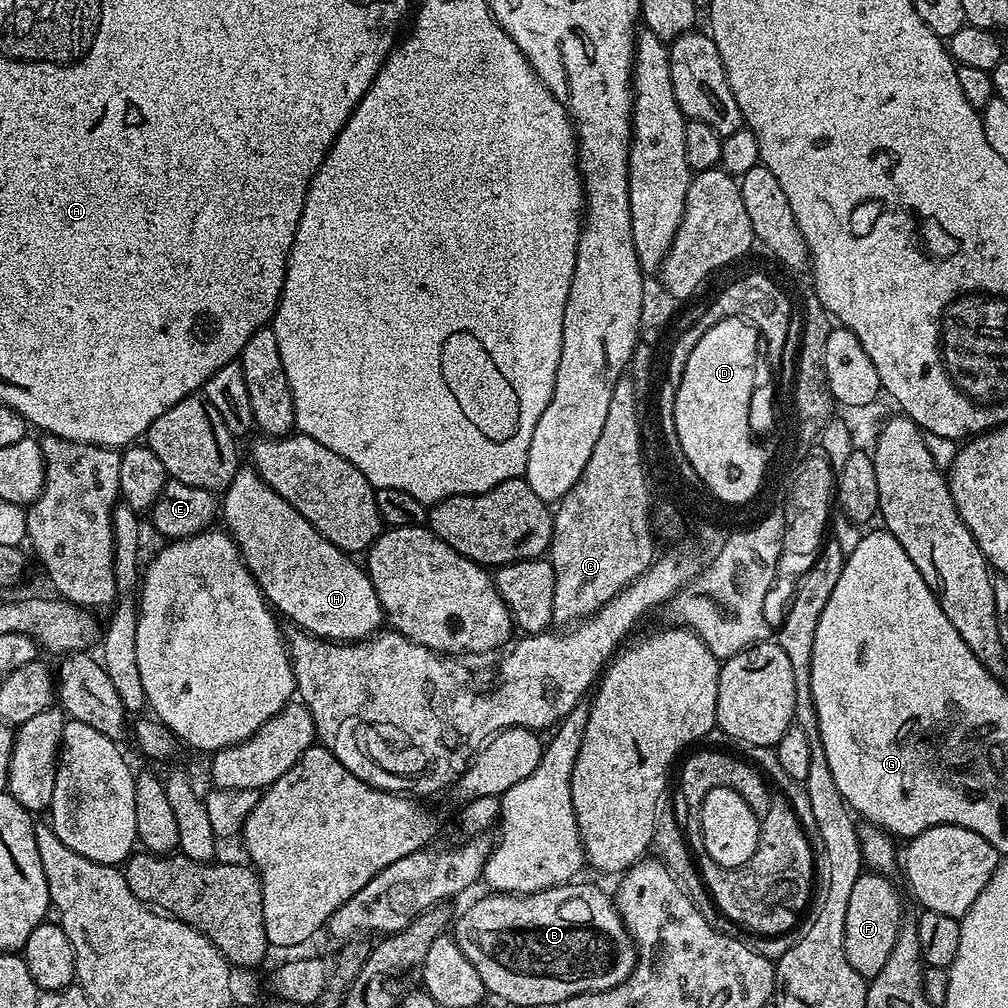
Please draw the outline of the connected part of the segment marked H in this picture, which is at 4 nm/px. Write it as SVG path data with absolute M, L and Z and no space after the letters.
M241 466L234 474L230 486L224 489L222 524L238 546L244 565L263 590L264 599L285 621L293 620L296 623L293 625L299 631L309 632L311 636L317 636L320 640L333 642L363 642L381 631L386 617L367 571L361 565L359 568L349 553L334 546L319 530L310 526L310 522L306 522L306 518L302 518L302 514L298 514L298 510L294 510L294 506L290 506L286 498L278 495L256 473L255 468Z

